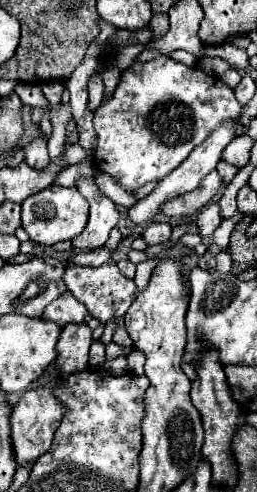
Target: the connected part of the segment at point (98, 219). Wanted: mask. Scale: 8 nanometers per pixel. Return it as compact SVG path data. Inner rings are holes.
M79 179L77 191L89 201L89 221L85 231L73 239L73 247L79 251L99 249L105 245L111 229L117 225L119 211L115 209L115 203L99 191L95 179Z

